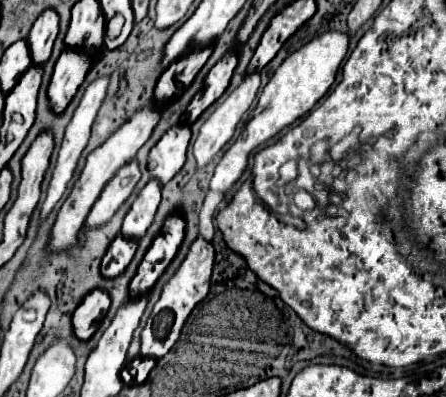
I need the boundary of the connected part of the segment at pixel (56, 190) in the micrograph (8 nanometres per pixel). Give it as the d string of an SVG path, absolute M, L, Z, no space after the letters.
M99 77L97 81L93 81L93 83L87 87L87 91L85 91L85 95L83 95L83 99L81 99L81 103L79 103L79 107L77 107L71 123L67 125L67 131L65 131L65 137L63 137L63 143L61 143L61 149L59 149L57 165L55 165L55 169L53 169L53 177L51 177L51 183L49 183L49 189L47 189L47 197L45 197L45 201L43 201L43 205L41 205L41 221L45 221L45 219L49 217L49 213L53 211L55 203L61 199L61 195L65 193L67 183L69 183L71 177L73 177L73 171L75 171L77 161L79 161L79 157L81 157L81 151L85 149L85 145L87 145L87 141L89 141L89 133L91 133L91 125L93 125L93 121L95 121L95 115L97 115L97 111L99 111L103 99L105 99L107 85L109 85L109 79L107 79L107 77Z

